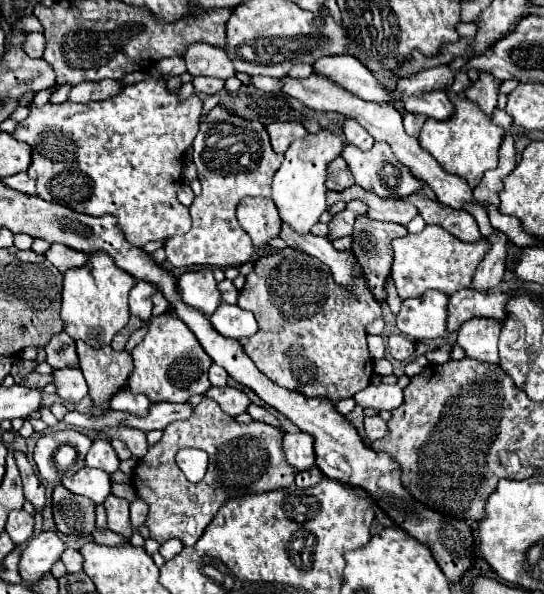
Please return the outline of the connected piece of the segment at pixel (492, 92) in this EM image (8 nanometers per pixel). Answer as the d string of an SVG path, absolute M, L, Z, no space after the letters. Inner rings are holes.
M482 71L478 81L472 83L466 89L466 97L472 99L474 103L478 103L480 107L484 107L484 111L488 111L488 115L490 115L494 111L494 107L496 107L500 83L502 83L500 79L492 79L490 75L484 75L484 71Z

